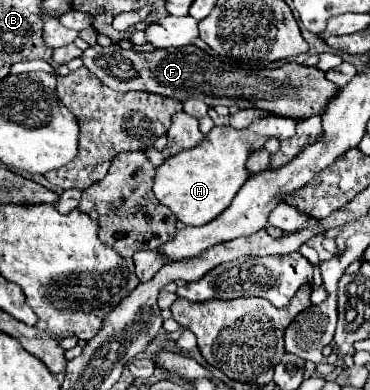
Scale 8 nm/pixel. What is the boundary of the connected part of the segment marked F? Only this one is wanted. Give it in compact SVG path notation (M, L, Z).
M185 46L177 50L155 50L155 52L111 52L103 48L103 66L87 66L105 86L117 92L141 90L153 92L177 100L197 98L209 106L239 106L239 108L261 108L285 118L309 118L323 114L329 102L337 96L339 88L325 78L319 68L301 66L287 62L273 70L243 70L223 64L221 60L205 54L197 46Z

